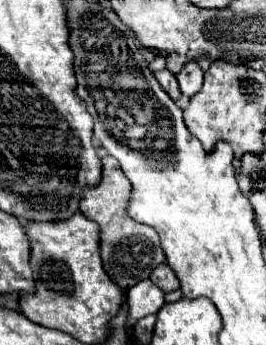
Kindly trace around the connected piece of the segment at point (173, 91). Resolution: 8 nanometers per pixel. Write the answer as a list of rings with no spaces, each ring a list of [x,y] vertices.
[[[163,69],[163,71],[155,71],[155,77],[157,77],[157,81],[161,83],[161,87],[167,91],[167,95],[169,95],[173,101],[177,101],[177,99],[181,97],[177,77],[175,77],[171,71],[167,71],[167,69]]]

